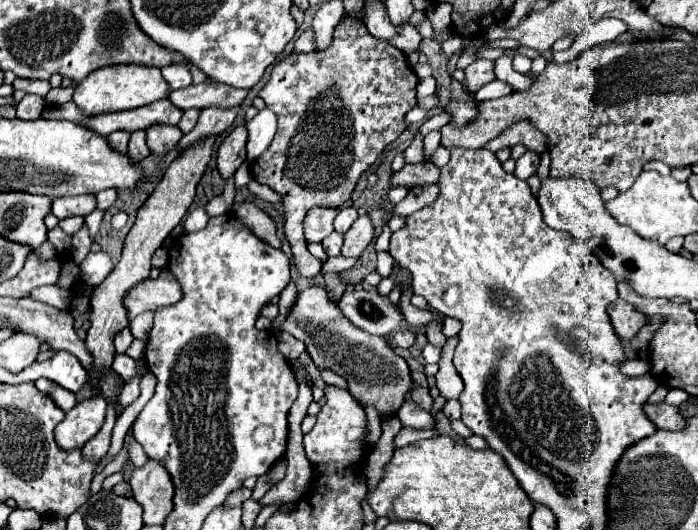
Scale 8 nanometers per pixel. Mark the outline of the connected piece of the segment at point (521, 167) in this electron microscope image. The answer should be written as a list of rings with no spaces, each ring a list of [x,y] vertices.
[[[525,152],[519,160],[517,160],[517,168],[515,168],[515,176],[519,180],[527,180],[529,176],[533,176],[537,172],[539,166],[539,154],[537,152]]]

